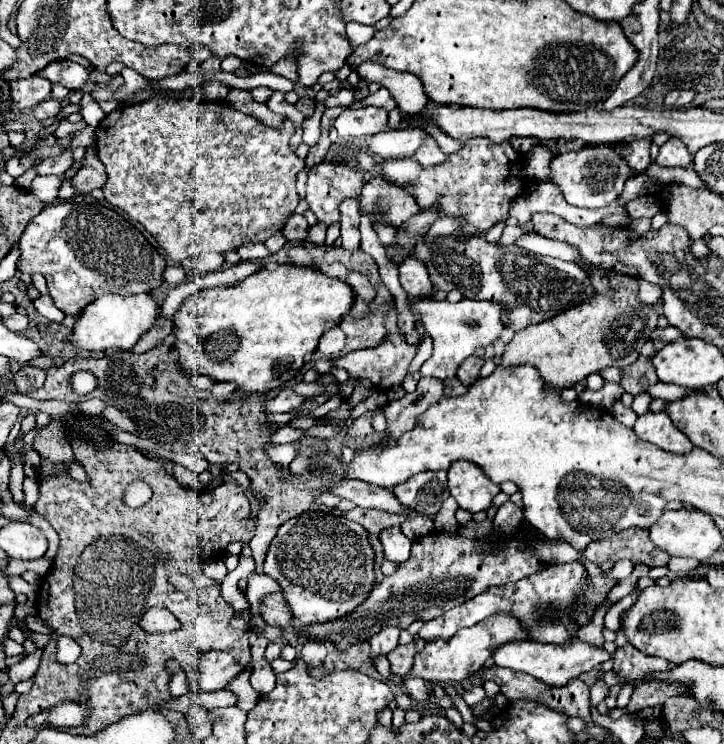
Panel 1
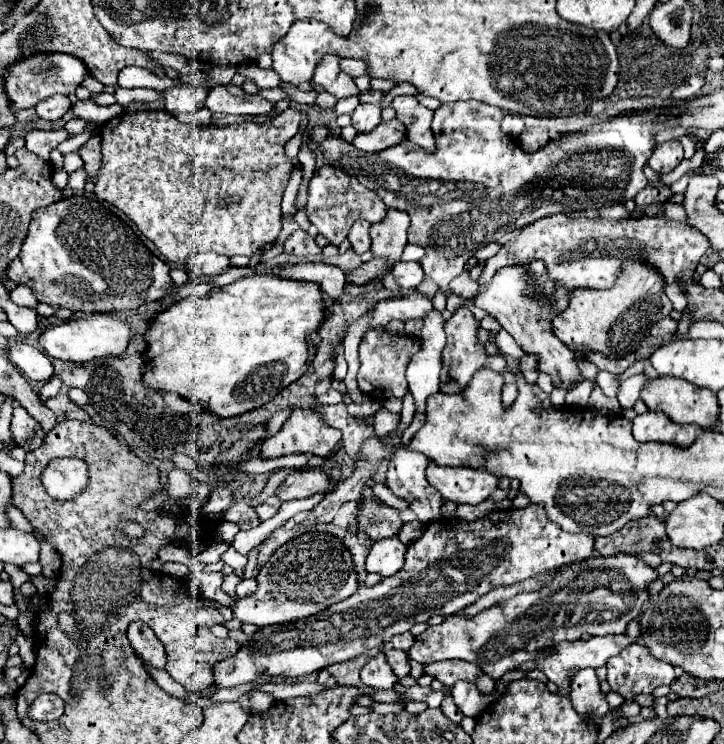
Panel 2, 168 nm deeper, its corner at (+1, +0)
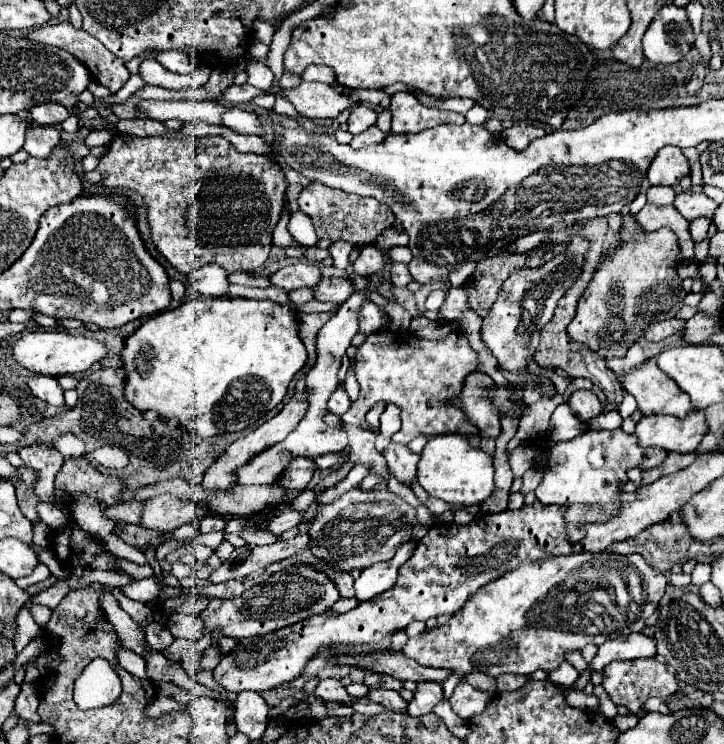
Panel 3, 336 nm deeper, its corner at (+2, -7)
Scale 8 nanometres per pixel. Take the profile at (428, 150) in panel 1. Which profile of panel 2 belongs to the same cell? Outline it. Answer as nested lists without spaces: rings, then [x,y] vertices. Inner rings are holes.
[[[396,96],[392,100],[396,118],[408,128],[408,140],[426,152],[436,150],[436,140],[432,134],[432,110],[422,106],[414,96]]]

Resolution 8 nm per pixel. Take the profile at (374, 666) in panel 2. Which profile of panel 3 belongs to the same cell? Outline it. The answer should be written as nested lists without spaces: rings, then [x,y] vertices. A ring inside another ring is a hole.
[[[371,689],[369,699],[383,705],[385,709],[389,709],[393,713],[405,713],[407,705],[409,705],[405,699],[401,699],[401,695],[397,691],[387,691],[387,689]]]

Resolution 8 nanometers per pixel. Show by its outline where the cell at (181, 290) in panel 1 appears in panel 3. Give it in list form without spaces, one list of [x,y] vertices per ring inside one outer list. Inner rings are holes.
[[[297,263],[281,269],[271,277],[275,287],[285,287],[285,289],[301,289],[301,287],[313,287],[321,281],[319,265],[315,263]]]

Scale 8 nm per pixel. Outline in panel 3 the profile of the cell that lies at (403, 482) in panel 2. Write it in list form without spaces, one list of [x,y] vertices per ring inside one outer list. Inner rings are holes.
[[[391,443],[385,447],[383,457],[387,459],[389,473],[397,475],[397,479],[403,481],[405,485],[411,485],[411,481],[415,479],[415,473],[417,473],[419,455],[415,455],[407,445]]]

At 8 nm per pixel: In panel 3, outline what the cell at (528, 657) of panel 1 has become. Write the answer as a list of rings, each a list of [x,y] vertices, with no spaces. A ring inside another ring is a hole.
[[[643,633],[627,635],[623,639],[611,639],[599,645],[599,651],[591,663],[591,669],[603,671],[605,665],[609,665],[615,659],[649,659],[657,655],[657,643],[653,637],[647,637]]]

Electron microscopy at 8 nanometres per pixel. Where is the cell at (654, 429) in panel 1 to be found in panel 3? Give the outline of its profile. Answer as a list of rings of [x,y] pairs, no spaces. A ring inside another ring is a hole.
[[[691,411],[679,419],[673,415],[647,415],[637,423],[635,435],[641,447],[661,447],[675,453],[693,453],[707,433],[703,411]]]

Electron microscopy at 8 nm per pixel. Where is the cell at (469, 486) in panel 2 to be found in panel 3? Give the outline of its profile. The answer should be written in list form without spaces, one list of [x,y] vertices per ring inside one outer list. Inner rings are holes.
[[[449,433],[431,437],[419,457],[421,459],[417,463],[417,481],[431,497],[443,499],[451,505],[469,507],[481,505],[493,493],[493,457],[479,447],[471,447],[465,435]]]

